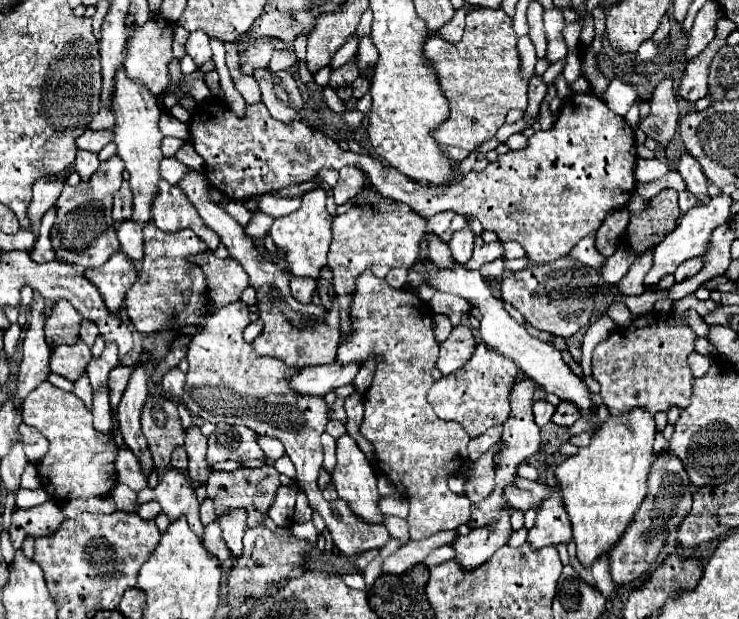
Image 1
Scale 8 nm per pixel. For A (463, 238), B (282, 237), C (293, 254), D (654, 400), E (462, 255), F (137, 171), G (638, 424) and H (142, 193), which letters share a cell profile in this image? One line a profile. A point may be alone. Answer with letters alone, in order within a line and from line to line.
A E
B C
D
F H
G

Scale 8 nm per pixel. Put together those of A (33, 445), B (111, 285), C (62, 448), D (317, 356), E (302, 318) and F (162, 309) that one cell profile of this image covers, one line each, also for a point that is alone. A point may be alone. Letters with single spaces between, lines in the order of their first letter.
A
B
C
D E
F

